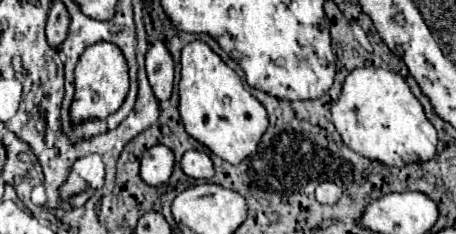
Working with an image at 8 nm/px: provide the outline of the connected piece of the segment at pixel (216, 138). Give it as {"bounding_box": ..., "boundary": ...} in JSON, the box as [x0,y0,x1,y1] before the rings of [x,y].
{"bounding_box":[180,40,268,164],"boundary":[[[202,40],[190,42],[182,50],[180,116],[186,132],[192,138],[232,164],[240,164],[244,158],[248,158],[268,128],[266,108],[254,96],[250,96],[238,74],[228,68],[222,58]]]}

